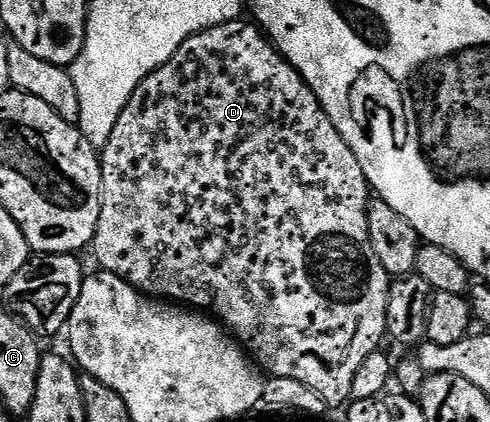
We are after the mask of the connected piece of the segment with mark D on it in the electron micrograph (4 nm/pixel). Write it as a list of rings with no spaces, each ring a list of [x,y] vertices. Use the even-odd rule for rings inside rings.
[[[243,18],[232,19],[229,23],[219,23],[192,35],[176,50],[174,57],[170,57],[170,61],[148,74],[134,89],[114,125],[114,133],[110,133],[110,141],[102,149],[101,216],[98,217],[90,251],[100,262],[99,270],[114,273],[141,295],[207,313],[231,332],[241,348],[269,376],[304,384],[327,406],[345,406],[351,400],[358,369],[372,352],[379,350],[382,339],[387,336],[387,311],[392,298],[392,277],[378,260],[370,241],[368,178],[362,165],[358,165],[358,157],[354,157],[350,145],[342,133],[338,133],[334,121],[330,121],[300,72],[292,68],[291,63],[276,50],[276,44],[255,22],[244,22]]]

